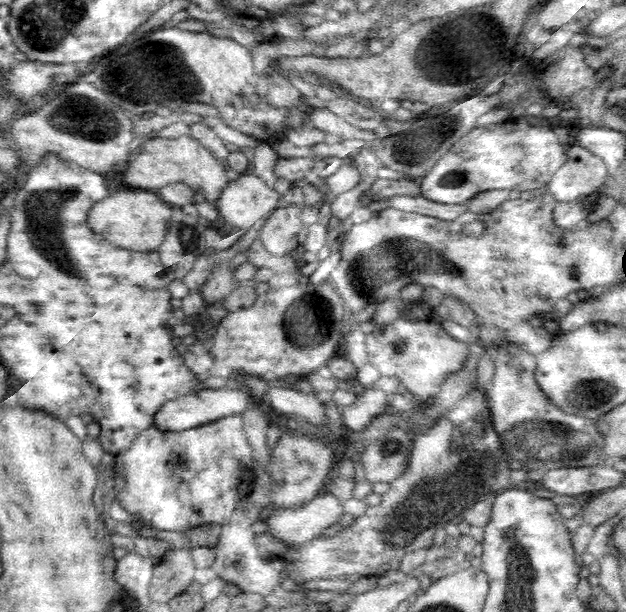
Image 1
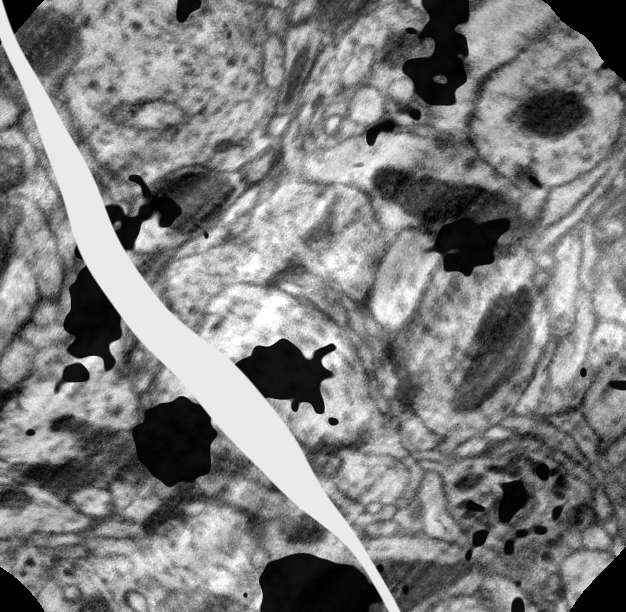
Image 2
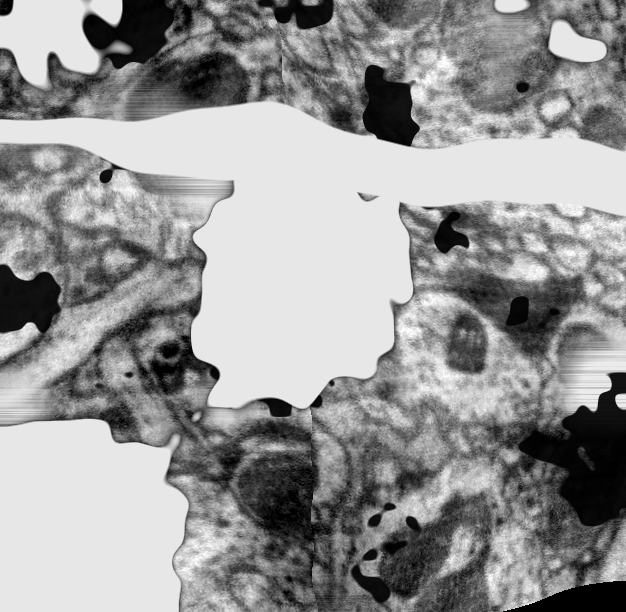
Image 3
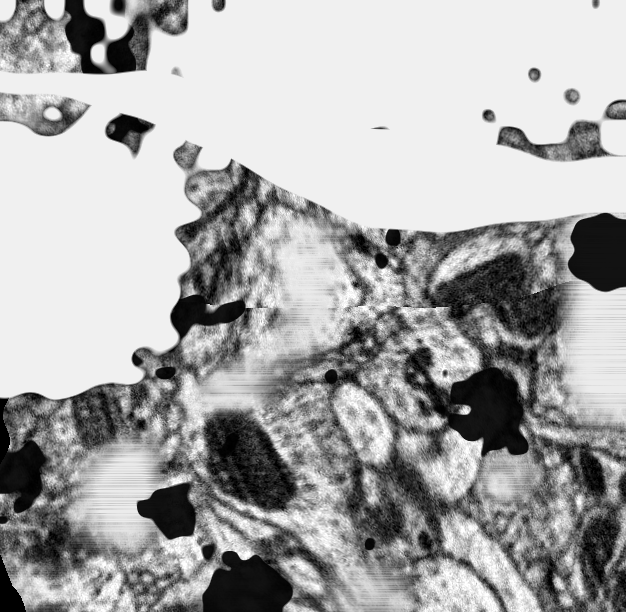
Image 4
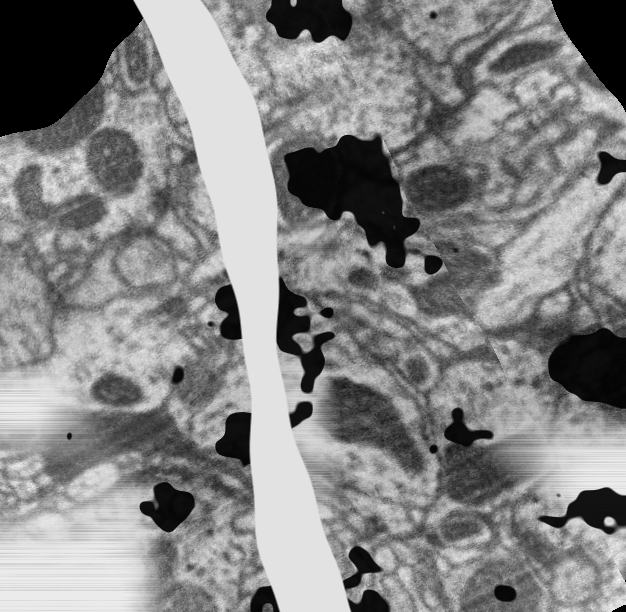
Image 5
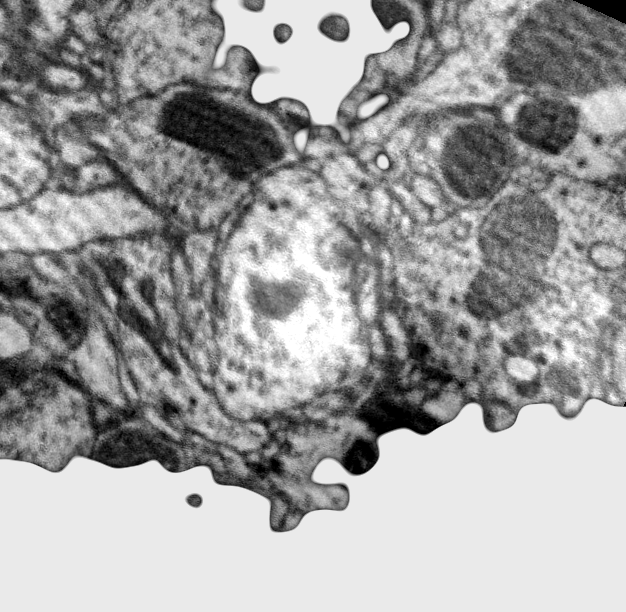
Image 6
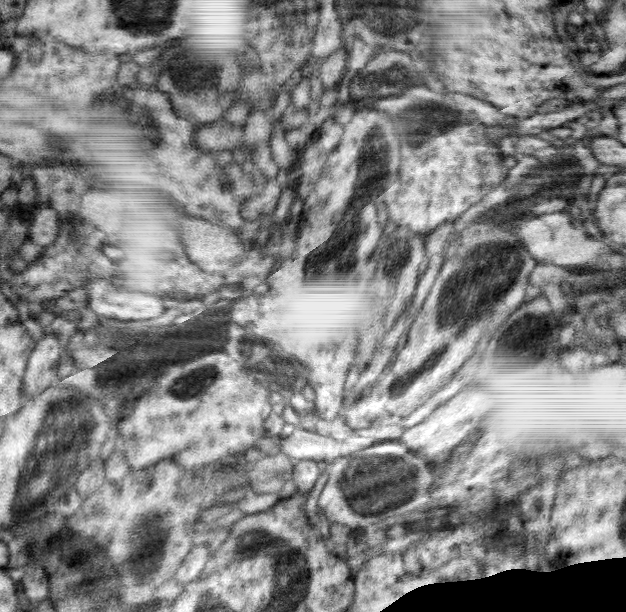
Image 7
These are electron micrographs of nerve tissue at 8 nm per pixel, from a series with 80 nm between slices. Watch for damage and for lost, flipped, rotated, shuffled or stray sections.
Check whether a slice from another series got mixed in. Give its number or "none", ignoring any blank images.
1

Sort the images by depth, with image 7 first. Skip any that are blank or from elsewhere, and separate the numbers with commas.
7, 5, 6, 3, 4, 2

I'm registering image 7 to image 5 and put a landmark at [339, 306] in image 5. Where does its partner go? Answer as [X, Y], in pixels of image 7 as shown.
[365, 372]

